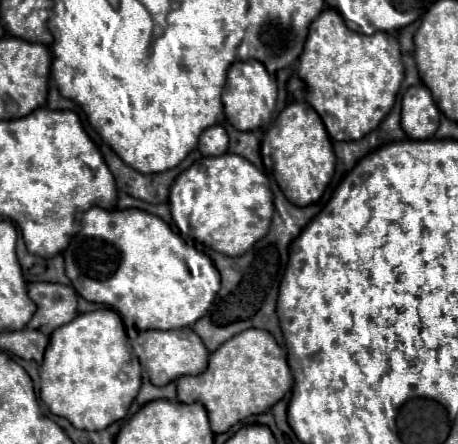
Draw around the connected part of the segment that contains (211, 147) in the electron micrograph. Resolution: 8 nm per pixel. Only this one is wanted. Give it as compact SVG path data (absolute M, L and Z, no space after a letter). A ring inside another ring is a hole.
M212 125L200 135L198 149L202 155L222 155L228 149L228 135L222 125Z

